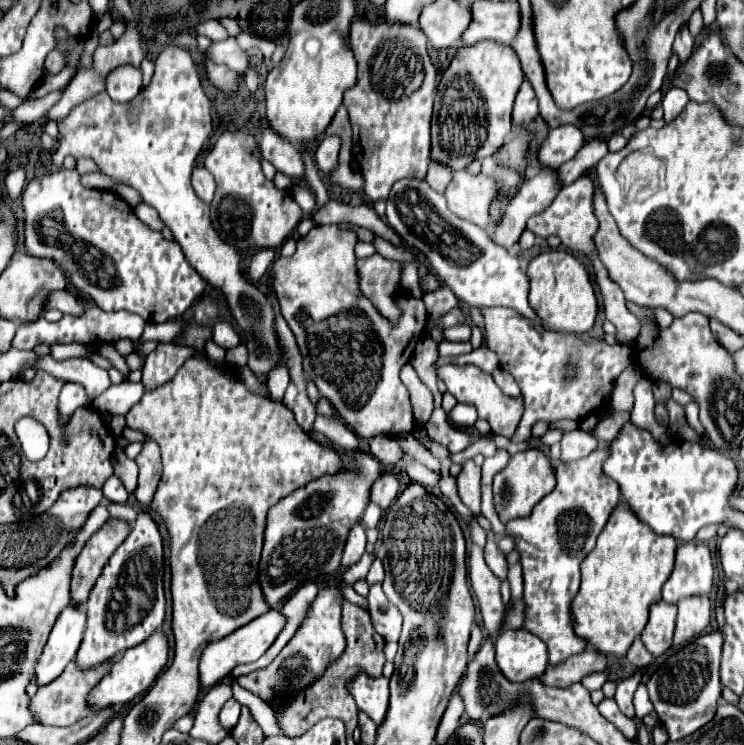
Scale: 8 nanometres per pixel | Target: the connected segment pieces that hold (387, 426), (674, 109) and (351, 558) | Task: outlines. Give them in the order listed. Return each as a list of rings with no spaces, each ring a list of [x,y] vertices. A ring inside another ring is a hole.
[[[336,224],[314,226],[306,236],[298,240],[298,250],[290,258],[274,260],[268,276],[272,278],[272,290],[276,292],[280,312],[296,336],[302,366],[308,378],[314,380],[320,394],[334,406],[338,416],[360,438],[372,438],[378,434],[394,436],[414,430],[414,416],[408,398],[408,390],[400,380],[400,368],[410,360],[408,356],[408,320],[428,320],[422,298],[400,296],[398,304],[404,310],[400,322],[392,326],[382,318],[372,302],[362,296],[356,274],[356,234],[340,230]]]
[[[670,88],[664,98],[662,98],[662,106],[664,106],[664,122],[670,122],[676,118],[676,114],[688,104],[688,94],[680,88]]]
[[[360,524],[352,526],[352,532],[348,532],[348,540],[344,546],[344,556],[342,556],[342,566],[352,566],[360,560],[362,552],[366,548],[366,534]]]

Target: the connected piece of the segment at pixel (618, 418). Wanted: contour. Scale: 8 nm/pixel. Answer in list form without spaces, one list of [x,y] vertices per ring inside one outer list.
[[[612,411],[596,425],[596,428],[590,433],[603,441],[608,442],[617,435],[621,427],[629,420],[629,412]]]

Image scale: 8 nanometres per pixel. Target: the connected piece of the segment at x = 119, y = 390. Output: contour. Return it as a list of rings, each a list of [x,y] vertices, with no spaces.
[[[125,382],[111,385],[104,394],[100,394],[94,400],[94,410],[98,412],[110,412],[110,414],[126,414],[134,404],[140,402],[144,394],[144,388],[126,388]]]

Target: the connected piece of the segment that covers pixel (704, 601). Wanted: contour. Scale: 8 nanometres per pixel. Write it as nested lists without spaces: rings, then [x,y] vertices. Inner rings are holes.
[[[688,596],[678,600],[678,620],[674,646],[682,646],[704,632],[710,624],[710,598],[708,596]]]

